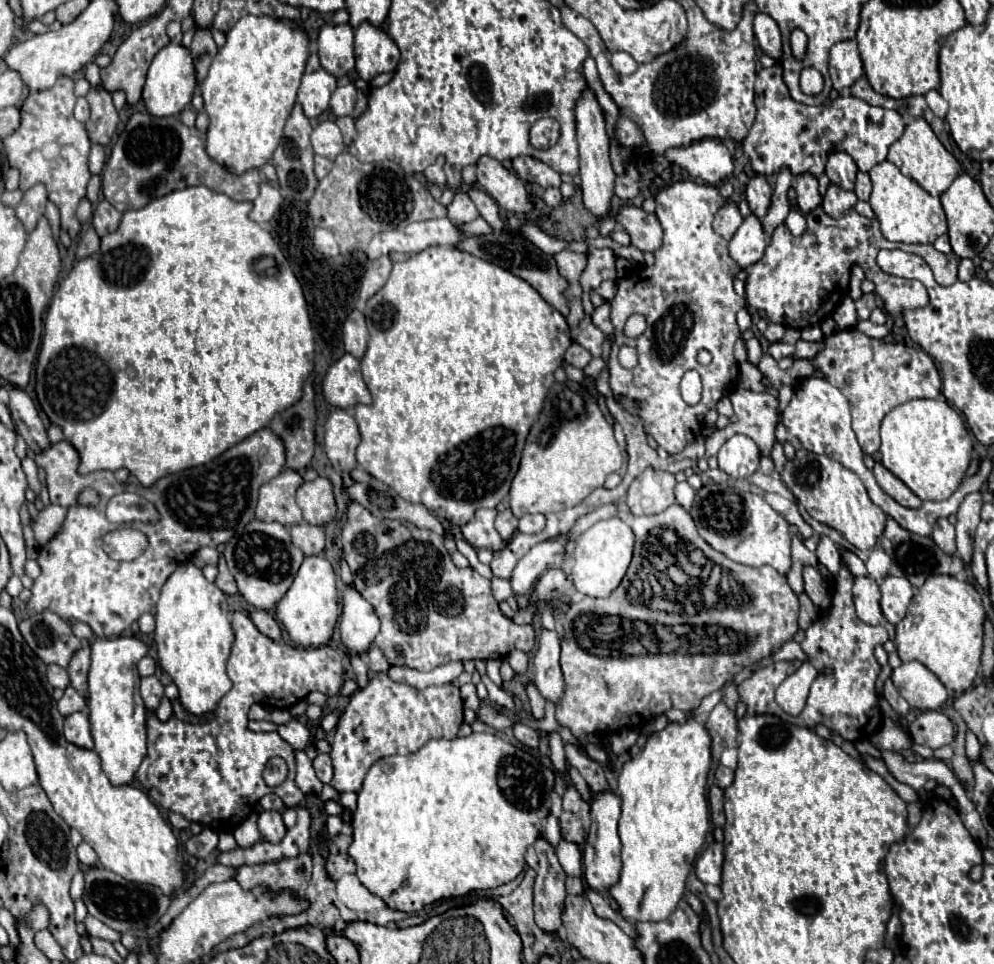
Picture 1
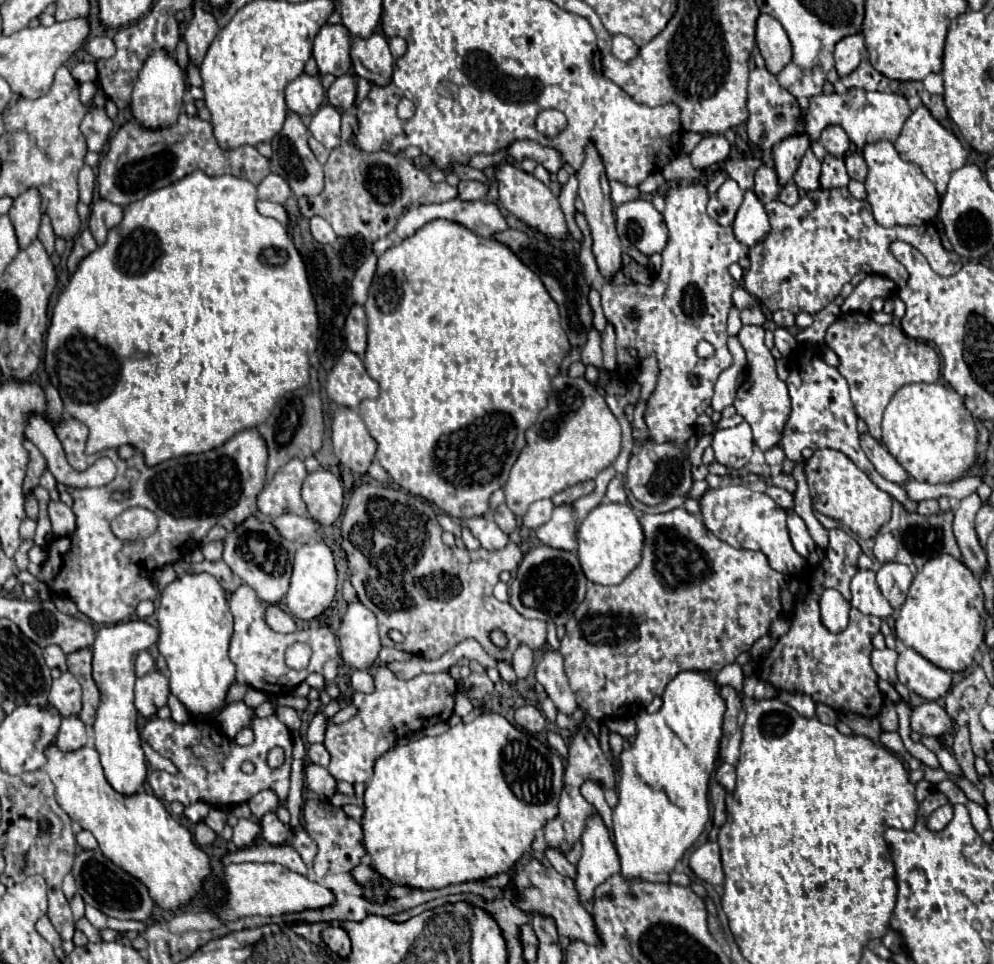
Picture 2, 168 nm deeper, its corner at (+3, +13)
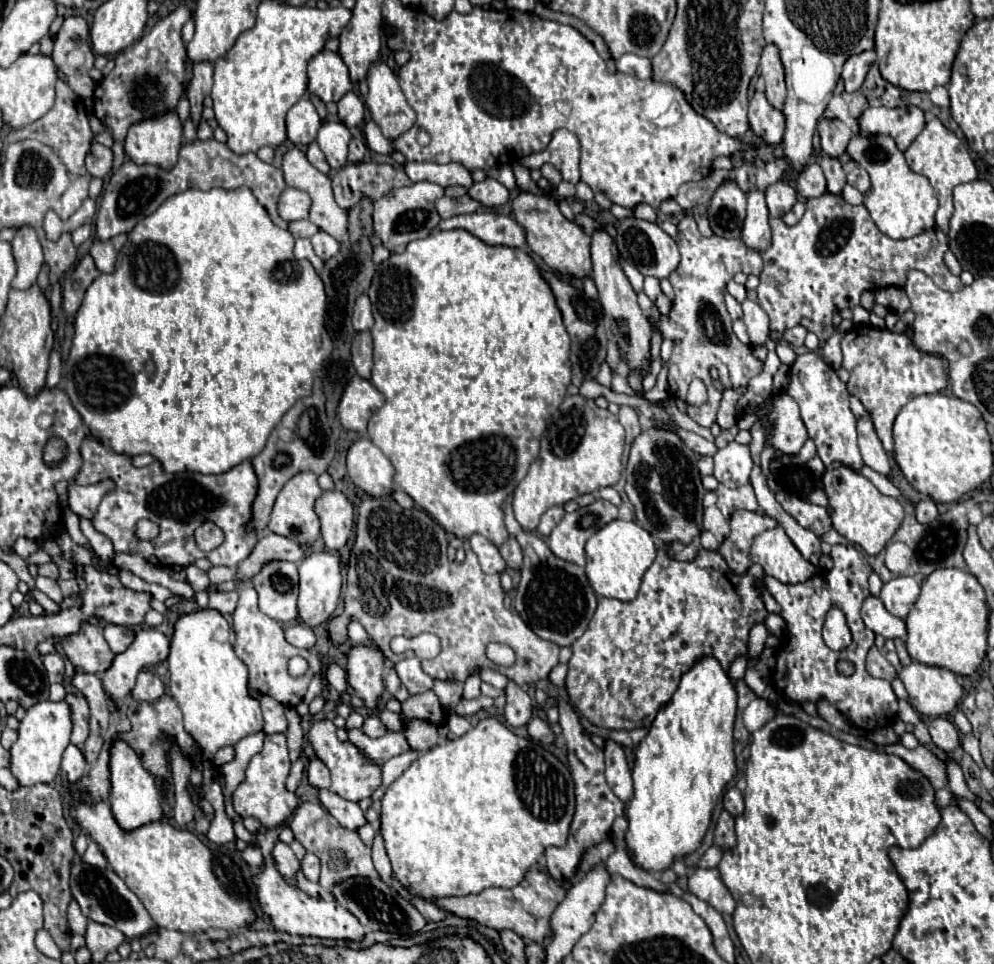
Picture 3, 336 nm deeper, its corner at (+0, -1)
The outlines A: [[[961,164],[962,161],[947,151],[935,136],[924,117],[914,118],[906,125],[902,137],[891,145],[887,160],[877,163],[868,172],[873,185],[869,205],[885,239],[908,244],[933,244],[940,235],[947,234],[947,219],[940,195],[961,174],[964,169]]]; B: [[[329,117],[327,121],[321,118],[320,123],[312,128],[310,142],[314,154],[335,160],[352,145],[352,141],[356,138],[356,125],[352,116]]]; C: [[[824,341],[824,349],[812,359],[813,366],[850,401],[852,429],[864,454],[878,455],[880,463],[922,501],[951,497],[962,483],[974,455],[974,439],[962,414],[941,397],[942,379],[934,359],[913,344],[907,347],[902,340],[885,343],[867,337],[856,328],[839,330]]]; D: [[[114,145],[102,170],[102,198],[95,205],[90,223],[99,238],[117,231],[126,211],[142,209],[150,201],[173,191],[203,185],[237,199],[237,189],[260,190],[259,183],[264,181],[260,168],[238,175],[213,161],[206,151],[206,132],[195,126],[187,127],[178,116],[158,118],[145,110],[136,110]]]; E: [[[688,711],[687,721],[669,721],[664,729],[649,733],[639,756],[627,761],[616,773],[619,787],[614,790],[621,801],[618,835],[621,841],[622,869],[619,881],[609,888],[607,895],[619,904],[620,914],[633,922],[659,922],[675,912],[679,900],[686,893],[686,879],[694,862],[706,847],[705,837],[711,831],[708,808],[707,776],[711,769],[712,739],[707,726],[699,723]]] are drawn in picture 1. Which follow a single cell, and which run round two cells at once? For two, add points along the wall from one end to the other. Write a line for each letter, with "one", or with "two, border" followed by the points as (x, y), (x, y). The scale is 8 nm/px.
A: two, border (887, 160), (890, 160), (905, 175), (914, 178), (932, 196), (939, 198)
B: two, border (333, 118), (343, 138), (343, 143), (347, 147)
C: two, border (940, 397), (911, 398), (897, 404), (879, 425), (878, 455)
D: two, border (101, 198), (107, 200), (121, 214)
E: one

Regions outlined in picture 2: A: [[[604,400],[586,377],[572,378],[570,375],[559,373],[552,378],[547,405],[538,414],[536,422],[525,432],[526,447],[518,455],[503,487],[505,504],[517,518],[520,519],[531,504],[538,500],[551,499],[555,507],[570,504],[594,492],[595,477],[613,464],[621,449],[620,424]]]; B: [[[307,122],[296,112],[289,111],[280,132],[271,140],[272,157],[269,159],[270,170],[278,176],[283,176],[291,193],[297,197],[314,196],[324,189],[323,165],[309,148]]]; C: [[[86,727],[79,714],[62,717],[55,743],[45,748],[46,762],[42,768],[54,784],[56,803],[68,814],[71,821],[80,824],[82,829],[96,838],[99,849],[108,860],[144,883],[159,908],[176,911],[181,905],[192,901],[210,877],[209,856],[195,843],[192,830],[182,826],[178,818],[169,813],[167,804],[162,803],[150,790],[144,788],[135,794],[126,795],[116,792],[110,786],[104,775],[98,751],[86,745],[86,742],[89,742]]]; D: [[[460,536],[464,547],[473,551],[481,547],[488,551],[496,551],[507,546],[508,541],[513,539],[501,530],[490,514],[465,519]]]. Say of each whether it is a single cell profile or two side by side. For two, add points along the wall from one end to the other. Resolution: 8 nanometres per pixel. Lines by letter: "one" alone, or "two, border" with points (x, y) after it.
A: two, border (594, 479), (586, 479), (572, 484), (557, 492), (551, 499)
B: one
C: two, border (55, 742), (64, 751), (86, 746)
D: two, border (463, 525), (473, 535), (482, 546)

